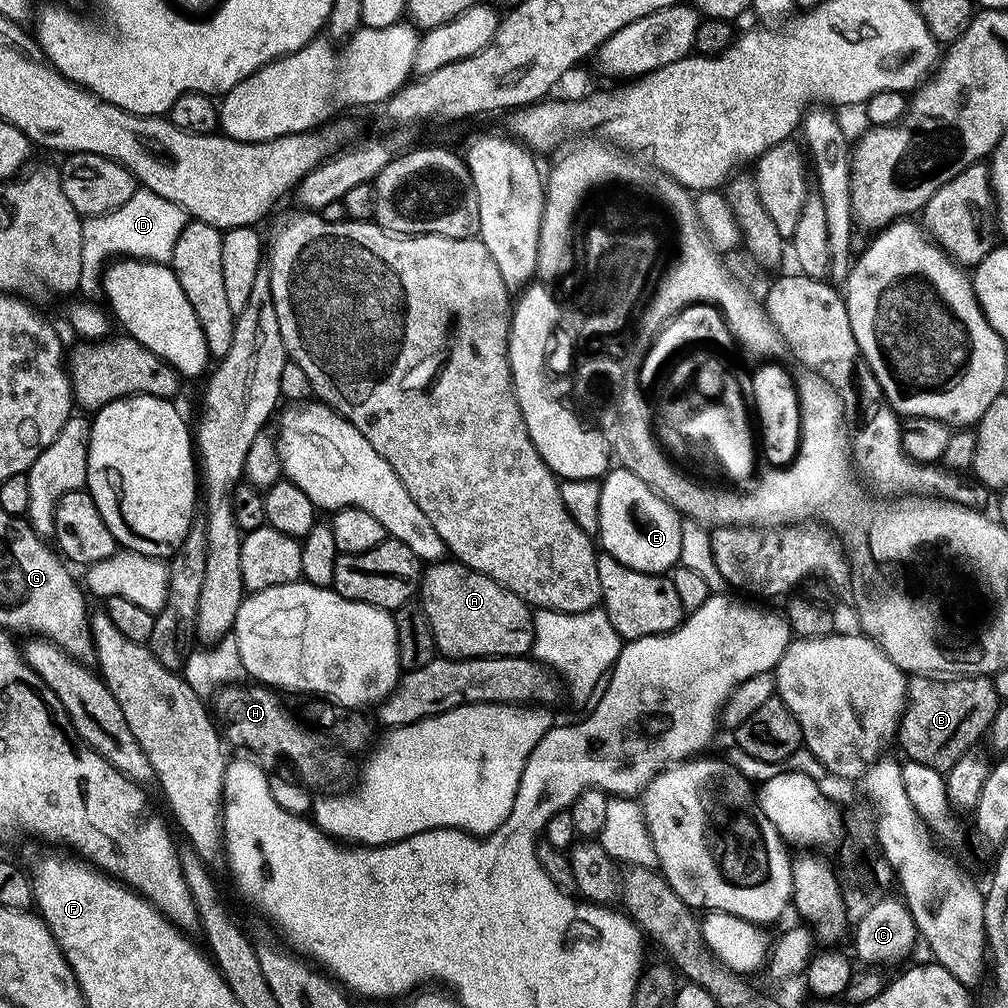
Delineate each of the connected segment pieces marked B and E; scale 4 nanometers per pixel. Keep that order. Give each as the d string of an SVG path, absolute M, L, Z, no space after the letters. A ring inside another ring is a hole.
M912 676L908 682L908 698L904 713L900 715L898 744L904 747L907 759L914 764L930 766L937 770L947 770L962 758L962 754L973 751L976 744L985 739L1002 701L996 692L996 685L984 676L960 676L957 680L931 680L928 676Z
M616 466L603 477L598 544L618 562L639 572L671 573L681 563L682 532L681 514L636 474Z

